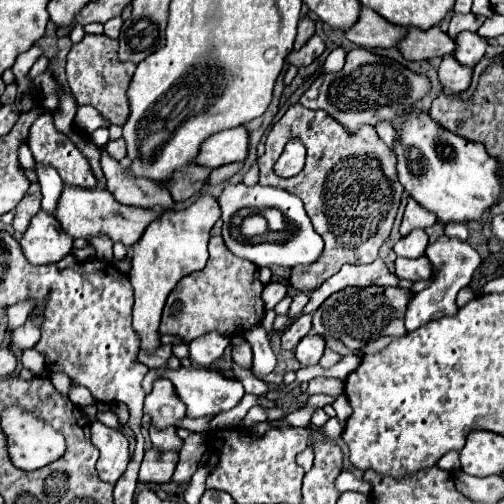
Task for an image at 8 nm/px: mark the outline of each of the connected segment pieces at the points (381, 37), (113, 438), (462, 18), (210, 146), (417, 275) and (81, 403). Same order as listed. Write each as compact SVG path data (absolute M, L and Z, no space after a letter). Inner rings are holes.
M361 8L359 20L345 30L345 36L363 48L393 48L393 44L399 44L401 36L405 36L405 28L385 22L369 8Z
M101 422L91 424L91 442L99 448L101 456L97 460L97 472L103 482L115 484L127 468L131 458L127 438L113 428L107 428Z
M453 14L453 18L451 18L451 22L449 22L449 30L447 30L447 34L453 38L453 36L457 36L459 32L463 32L463 30L471 30L471 32L477 32L477 28L483 24L483 20L485 18L477 18L475 14Z
M243 126L217 132L215 136L209 136L205 144L201 144L197 152L197 160L193 160L193 164L213 170L223 164L243 162L247 156L247 142L249 142L249 136Z
M425 256L415 258L415 260L397 258L395 260L395 276L399 276L401 280L411 280L411 282L429 280L431 278L431 264Z
M73 383L71 384L68 398L73 402L73 404L81 408L87 405L96 404L96 400L87 388Z

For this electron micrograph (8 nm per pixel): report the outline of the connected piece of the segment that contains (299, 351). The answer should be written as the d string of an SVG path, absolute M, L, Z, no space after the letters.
M307 334L295 348L295 356L303 366L313 366L325 352L325 340L317 334Z

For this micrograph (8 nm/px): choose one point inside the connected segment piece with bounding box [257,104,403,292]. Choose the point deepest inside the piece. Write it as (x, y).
(349, 186)

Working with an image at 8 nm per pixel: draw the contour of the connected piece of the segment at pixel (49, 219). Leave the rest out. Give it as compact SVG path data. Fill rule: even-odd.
M39 210L31 218L29 228L21 236L19 244L25 252L25 258L31 264L41 266L57 264L59 260L63 260L73 248L73 238L59 228L59 222L51 212Z

